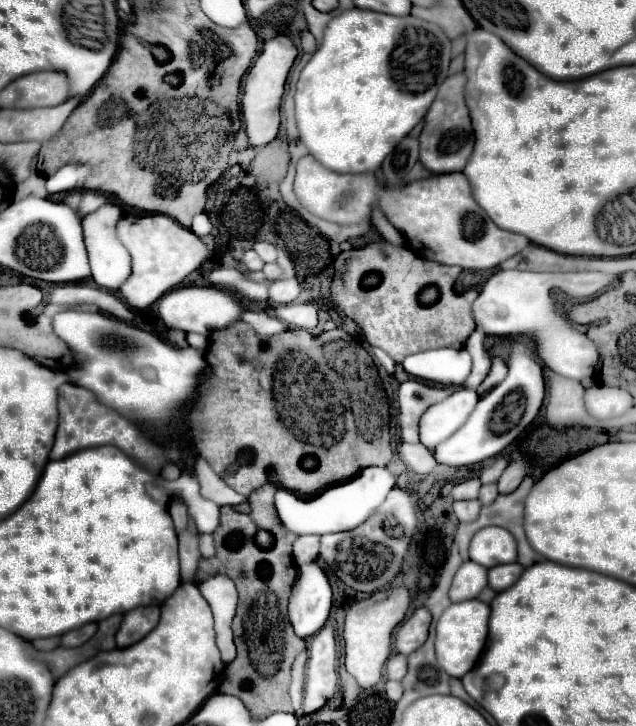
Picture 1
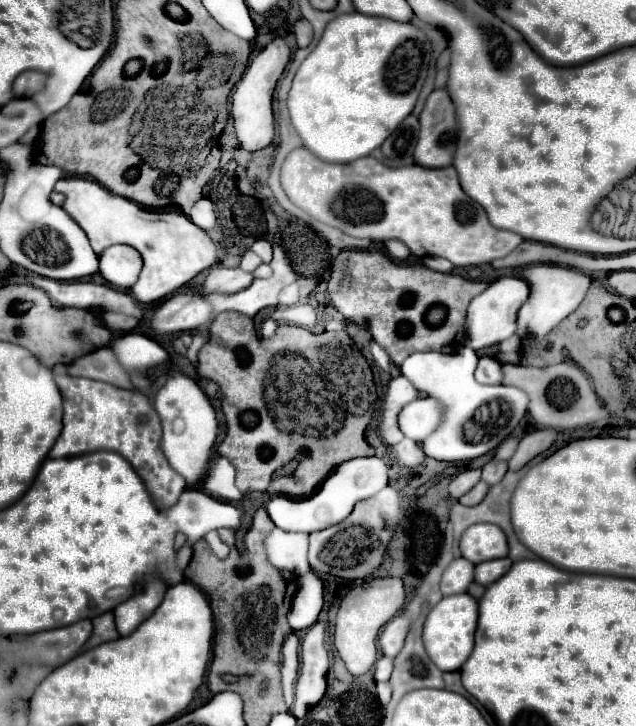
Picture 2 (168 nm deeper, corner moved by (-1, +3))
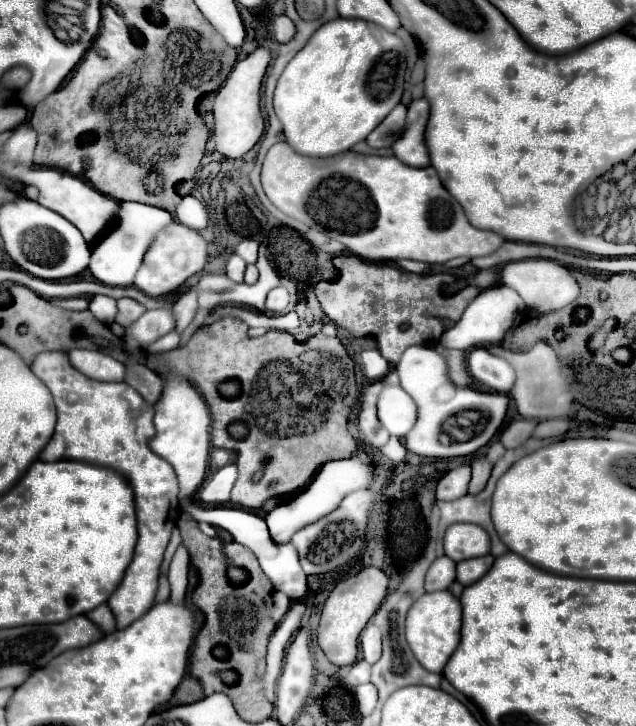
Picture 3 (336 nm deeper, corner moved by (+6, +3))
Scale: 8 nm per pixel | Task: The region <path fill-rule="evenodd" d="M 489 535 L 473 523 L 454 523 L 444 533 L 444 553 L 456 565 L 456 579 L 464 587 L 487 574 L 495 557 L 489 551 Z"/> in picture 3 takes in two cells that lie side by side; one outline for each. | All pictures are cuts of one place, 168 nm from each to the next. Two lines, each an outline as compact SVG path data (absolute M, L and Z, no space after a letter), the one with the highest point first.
M454 523L444 533L444 553L459 563L490 554L489 535L473 523Z
M492 554L482 555L482 557L473 557L473 559L464 559L456 565L456 579L464 587L472 585L477 579L483 578L487 574L488 568L492 567L495 557Z

